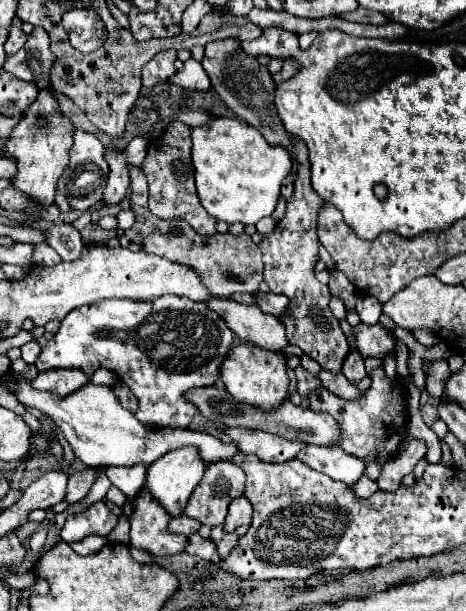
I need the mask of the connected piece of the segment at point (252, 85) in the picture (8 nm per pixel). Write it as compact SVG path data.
M223 39L223 41L213 41L205 45L205 57L201 61L203 69L207 71L213 89L217 95L227 103L227 107L239 115L245 123L255 127L269 145L279 145L285 147L291 157L297 161L297 179L295 187L311 187L309 181L309 159L307 159L307 147L301 139L291 139L291 135L285 131L281 117L277 115L275 109L275 83L271 79L271 73L267 71L265 65L257 61L257 57L247 55L241 47L239 39Z

